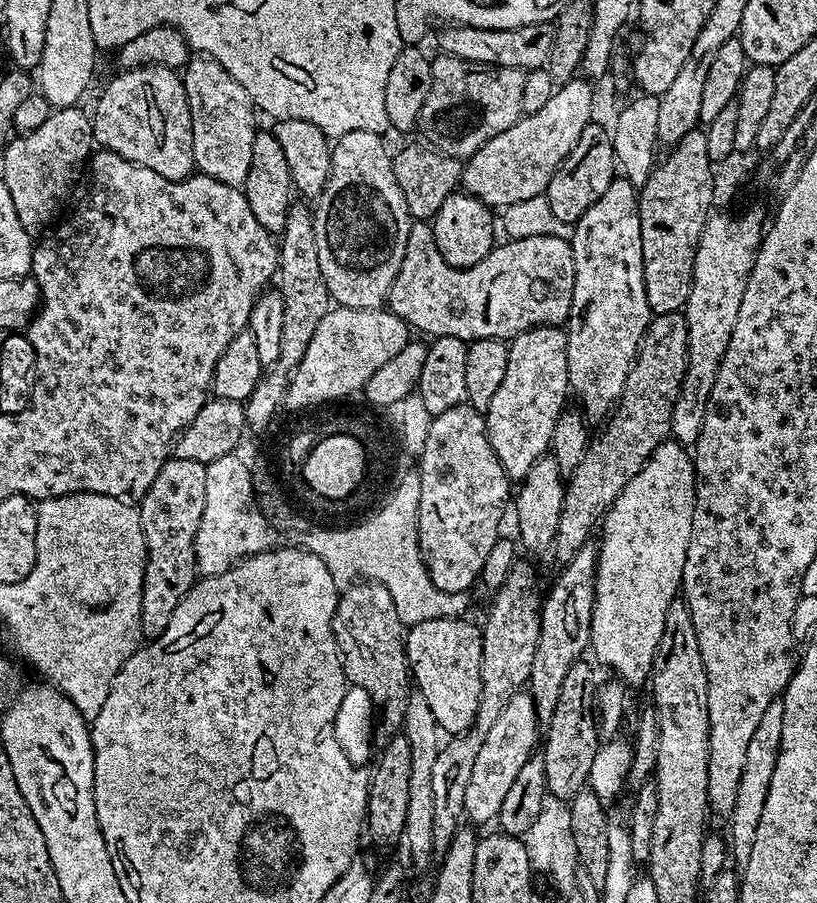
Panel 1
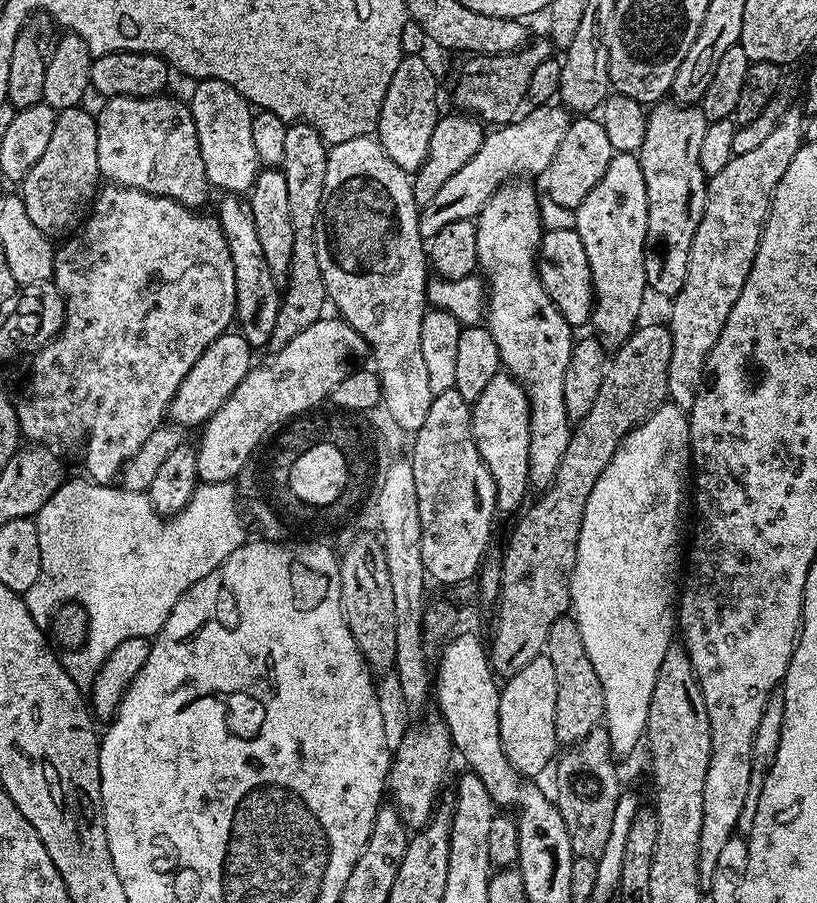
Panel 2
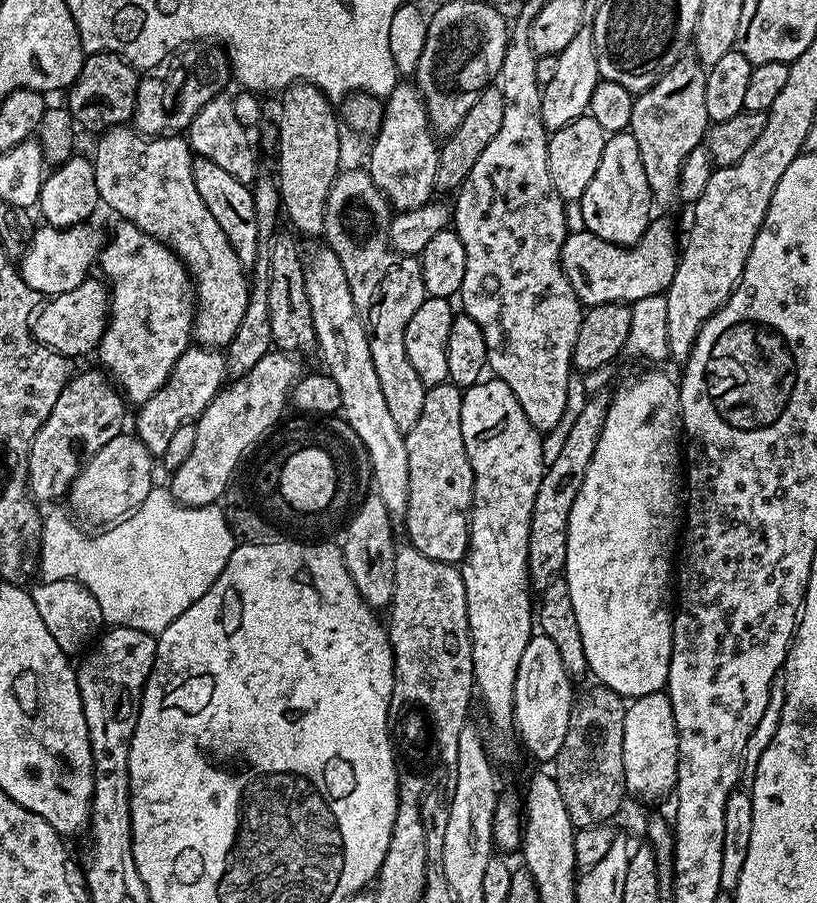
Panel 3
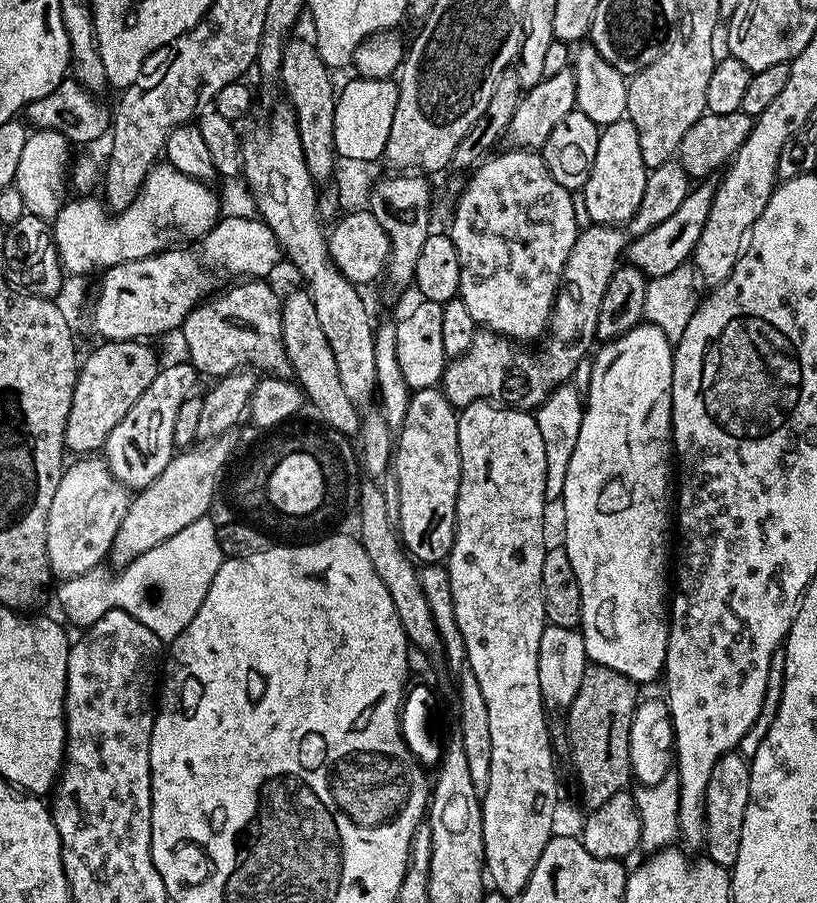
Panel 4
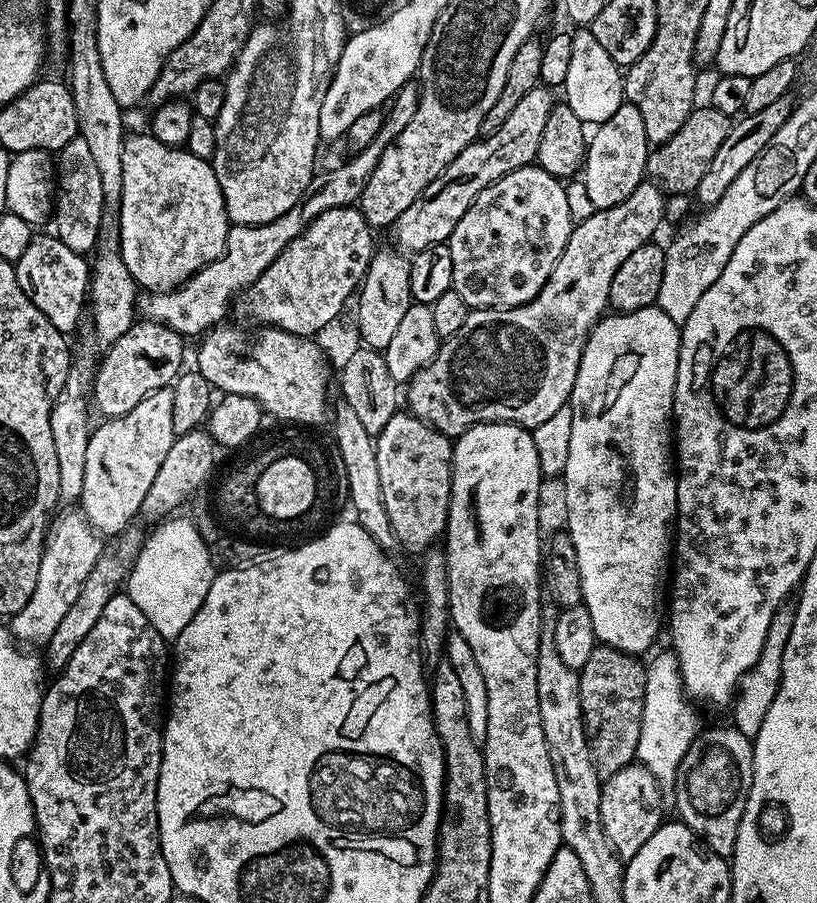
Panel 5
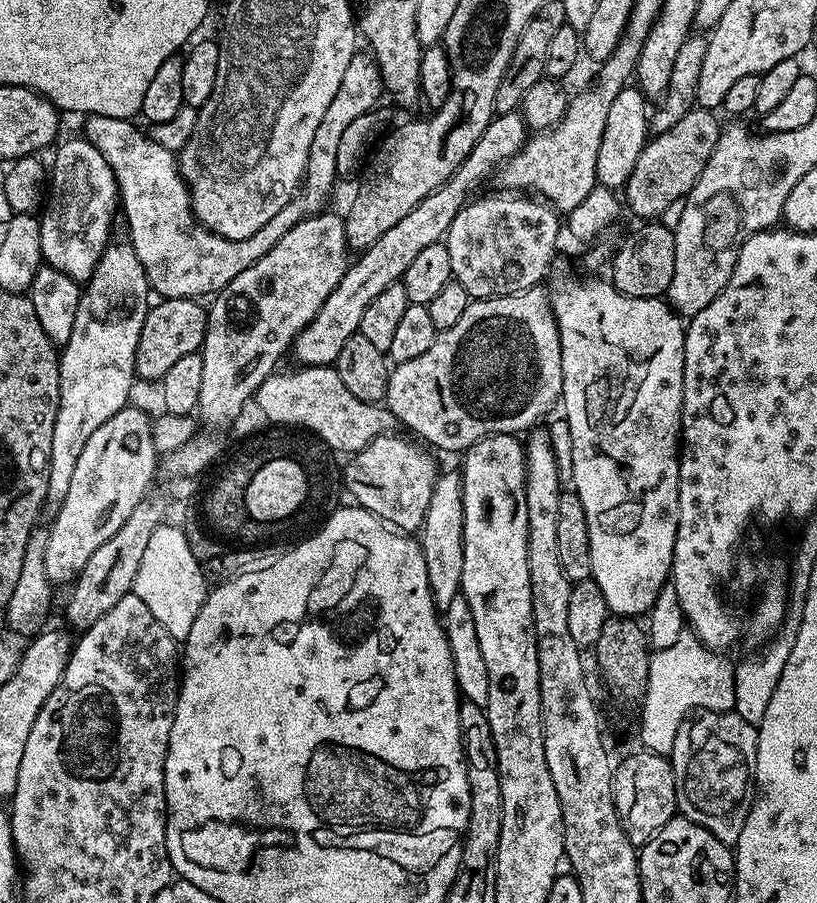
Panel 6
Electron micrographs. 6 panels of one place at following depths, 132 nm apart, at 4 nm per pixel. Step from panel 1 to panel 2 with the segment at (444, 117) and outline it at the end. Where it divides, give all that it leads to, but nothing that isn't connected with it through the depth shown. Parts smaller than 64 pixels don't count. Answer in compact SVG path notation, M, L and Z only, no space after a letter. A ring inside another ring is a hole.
M535 40L516 52L507 52L505 56L469 55L465 59L468 61L461 66L460 73L456 76L456 85L452 88L452 100L460 107L457 109L489 125L492 123L492 126L503 126L517 119L521 111L520 103L525 103L528 94L530 77L538 65L549 60L554 52L551 40Z

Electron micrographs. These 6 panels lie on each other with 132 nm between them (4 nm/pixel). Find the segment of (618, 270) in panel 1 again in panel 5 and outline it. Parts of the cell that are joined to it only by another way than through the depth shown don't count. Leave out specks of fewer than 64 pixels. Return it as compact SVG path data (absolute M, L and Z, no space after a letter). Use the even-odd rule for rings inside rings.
M623 102L610 118L595 125L593 132L596 133L593 136L591 133L587 141L582 165L586 195L590 197L593 209L618 206L622 198L630 198L630 194L634 194L634 190L646 179L650 145L642 114L638 114L638 106Z

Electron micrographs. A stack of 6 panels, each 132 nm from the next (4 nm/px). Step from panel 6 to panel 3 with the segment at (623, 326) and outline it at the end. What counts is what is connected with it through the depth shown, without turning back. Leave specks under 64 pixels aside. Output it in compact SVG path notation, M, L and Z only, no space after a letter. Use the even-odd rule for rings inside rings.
M644 372L641 376L636 376L633 380L628 380L616 392L616 397L611 397L608 405L608 413L606 414L606 422L600 431L598 438L598 446L594 446L594 454L590 458L590 466L586 466L586 478L582 478L582 490L578 490L578 498L574 498L574 506L570 510L570 522L568 523L568 562L566 565L566 579L568 581L568 589L570 590L570 602L574 602L574 618L578 618L578 630L582 630L582 646L586 646L586 662L588 663L588 671L594 677L597 676L599 683L603 687L614 690L620 696L625 698L635 698L646 694L654 694L663 689L666 684L666 673L670 670L670 654L672 653L672 617L673 613L660 612L668 604L668 599L674 596L674 544L672 548L672 540L679 541L682 532L682 425L680 422L680 393L674 390L674 380L668 376L655 376L652 372Z

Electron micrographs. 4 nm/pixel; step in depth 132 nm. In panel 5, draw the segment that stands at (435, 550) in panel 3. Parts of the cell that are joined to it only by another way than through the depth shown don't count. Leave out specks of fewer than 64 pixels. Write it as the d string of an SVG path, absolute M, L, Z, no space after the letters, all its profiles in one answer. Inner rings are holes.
M397 410L394 418L386 422L386 430L382 430L375 441L382 502L386 506L390 526L394 526L397 545L408 552L423 554L445 535L448 527L448 507L452 497L453 441L407 410Z

